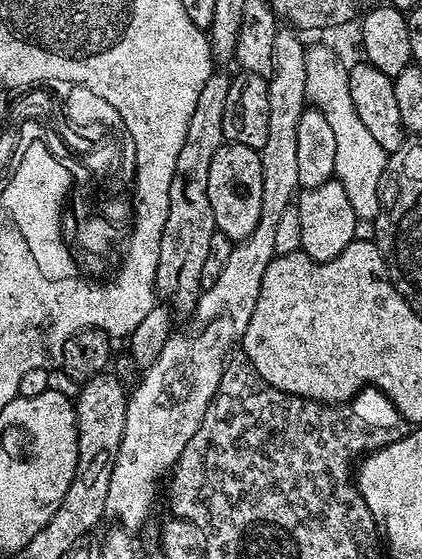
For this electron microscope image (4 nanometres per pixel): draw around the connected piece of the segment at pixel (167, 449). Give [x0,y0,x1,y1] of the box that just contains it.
[105,26,308,530]

